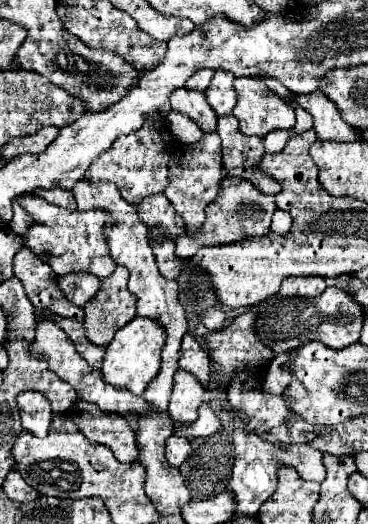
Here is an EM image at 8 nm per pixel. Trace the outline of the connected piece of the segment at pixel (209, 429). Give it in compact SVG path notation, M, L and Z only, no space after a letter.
M202 402L200 410L198 410L198 420L192 422L190 426L186 426L180 436L186 436L188 440L194 440L194 438L206 438L206 436L214 436L216 432L220 432L222 428L222 422L220 418L214 414L214 410L210 408L210 404Z

